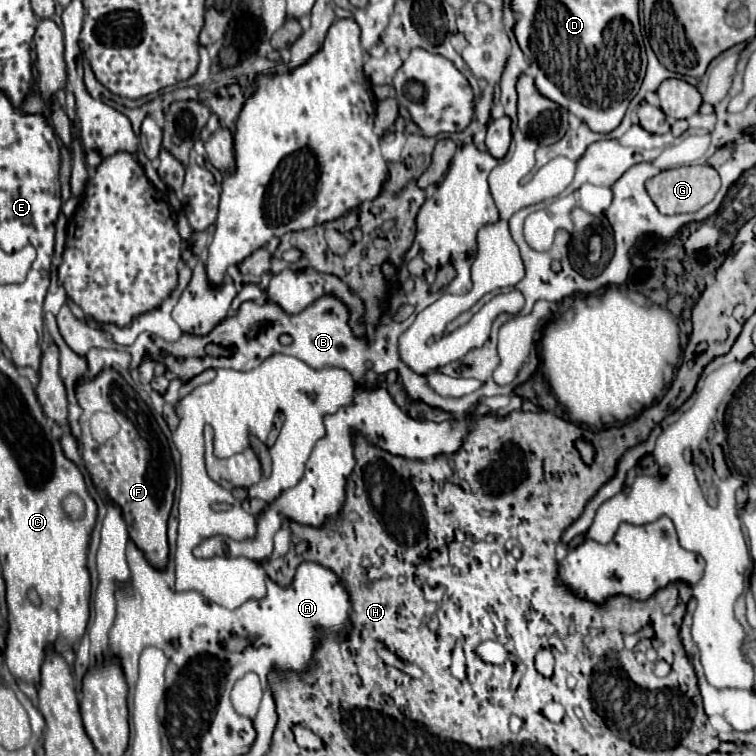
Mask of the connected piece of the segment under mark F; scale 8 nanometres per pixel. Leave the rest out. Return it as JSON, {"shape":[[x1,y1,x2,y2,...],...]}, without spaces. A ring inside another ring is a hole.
{"shape":[[103,370,97,378,83,380,77,386,77,400,83,408,79,418,83,430,81,454,95,488,121,508,129,528,129,538,139,550,145,550,145,558,149,558,153,566,165,570,169,562,167,520,173,508,173,492,177,488,177,472,165,434,141,396,115,370],[95,412,113,414,121,426,117,436,105,444,97,444,89,430,89,420]]}

